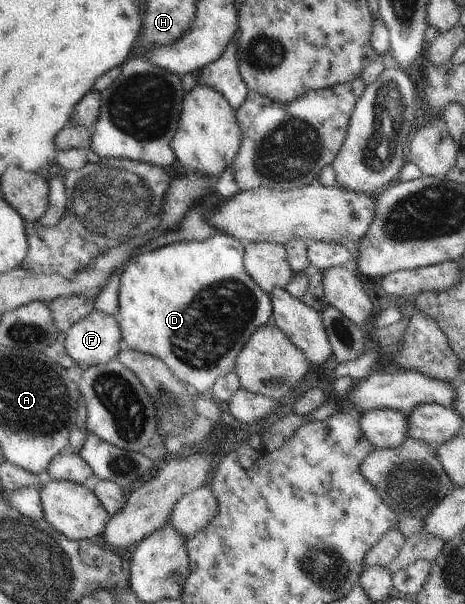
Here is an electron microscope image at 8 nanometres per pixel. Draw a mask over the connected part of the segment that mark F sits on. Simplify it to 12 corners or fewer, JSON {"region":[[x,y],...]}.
{"region":[[94,307],[64,345],[85,370],[116,358],[118,319]]}

